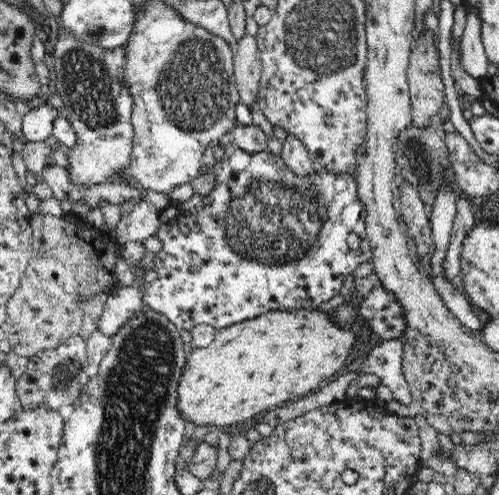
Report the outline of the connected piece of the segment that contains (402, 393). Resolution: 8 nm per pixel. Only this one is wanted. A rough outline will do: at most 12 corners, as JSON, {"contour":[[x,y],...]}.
{"contour":[[382,339],[362,361],[389,387],[394,400],[410,405],[403,374],[402,339]]}

